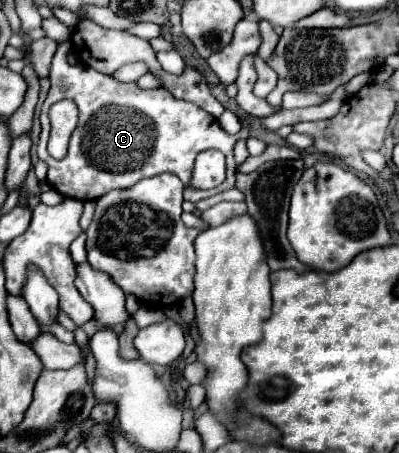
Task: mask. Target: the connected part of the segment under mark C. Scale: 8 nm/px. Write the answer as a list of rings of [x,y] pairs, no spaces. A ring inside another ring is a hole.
[[[69,42],[57,46],[51,62],[49,80],[51,90],[41,110],[41,140],[37,154],[47,162],[47,182],[65,198],[77,200],[97,200],[115,188],[131,188],[143,178],[151,178],[163,172],[171,172],[185,184],[185,200],[199,202],[203,198],[215,196],[219,192],[235,188],[235,160],[233,148],[239,140],[249,138],[249,128],[243,126],[237,134],[227,134],[213,116],[201,110],[197,104],[187,100],[177,100],[165,88],[143,90],[135,82],[117,82],[107,74],[101,74],[85,64],[71,66],[67,62]],[[59,100],[73,100],[79,108],[79,124],[71,134],[69,152],[63,160],[49,158],[49,108]],[[207,148],[217,148],[227,158],[227,178],[221,186],[213,190],[197,190],[191,186],[193,164],[199,152]]]

